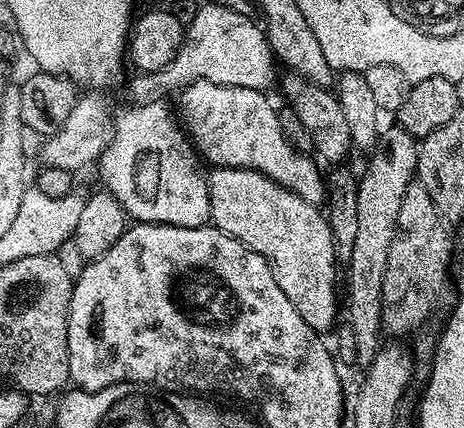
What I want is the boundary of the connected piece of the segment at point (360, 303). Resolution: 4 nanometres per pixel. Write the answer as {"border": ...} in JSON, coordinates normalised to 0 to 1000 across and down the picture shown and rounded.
{"border":[[[845,292],[819,308],[804,350],[793,355],[795,383],[787,411],[769,430],[769,495],[774,537],[765,572],[748,598],[752,645],[741,645],[739,680],[752,687],[752,764],[761,771],[761,811],[780,853],[795,853],[825,804],[821,762],[821,668],[825,638],[834,629],[834,591],[851,554],[860,516],[860,479],[869,479],[869,451],[899,407],[901,327],[860,292]]]}

